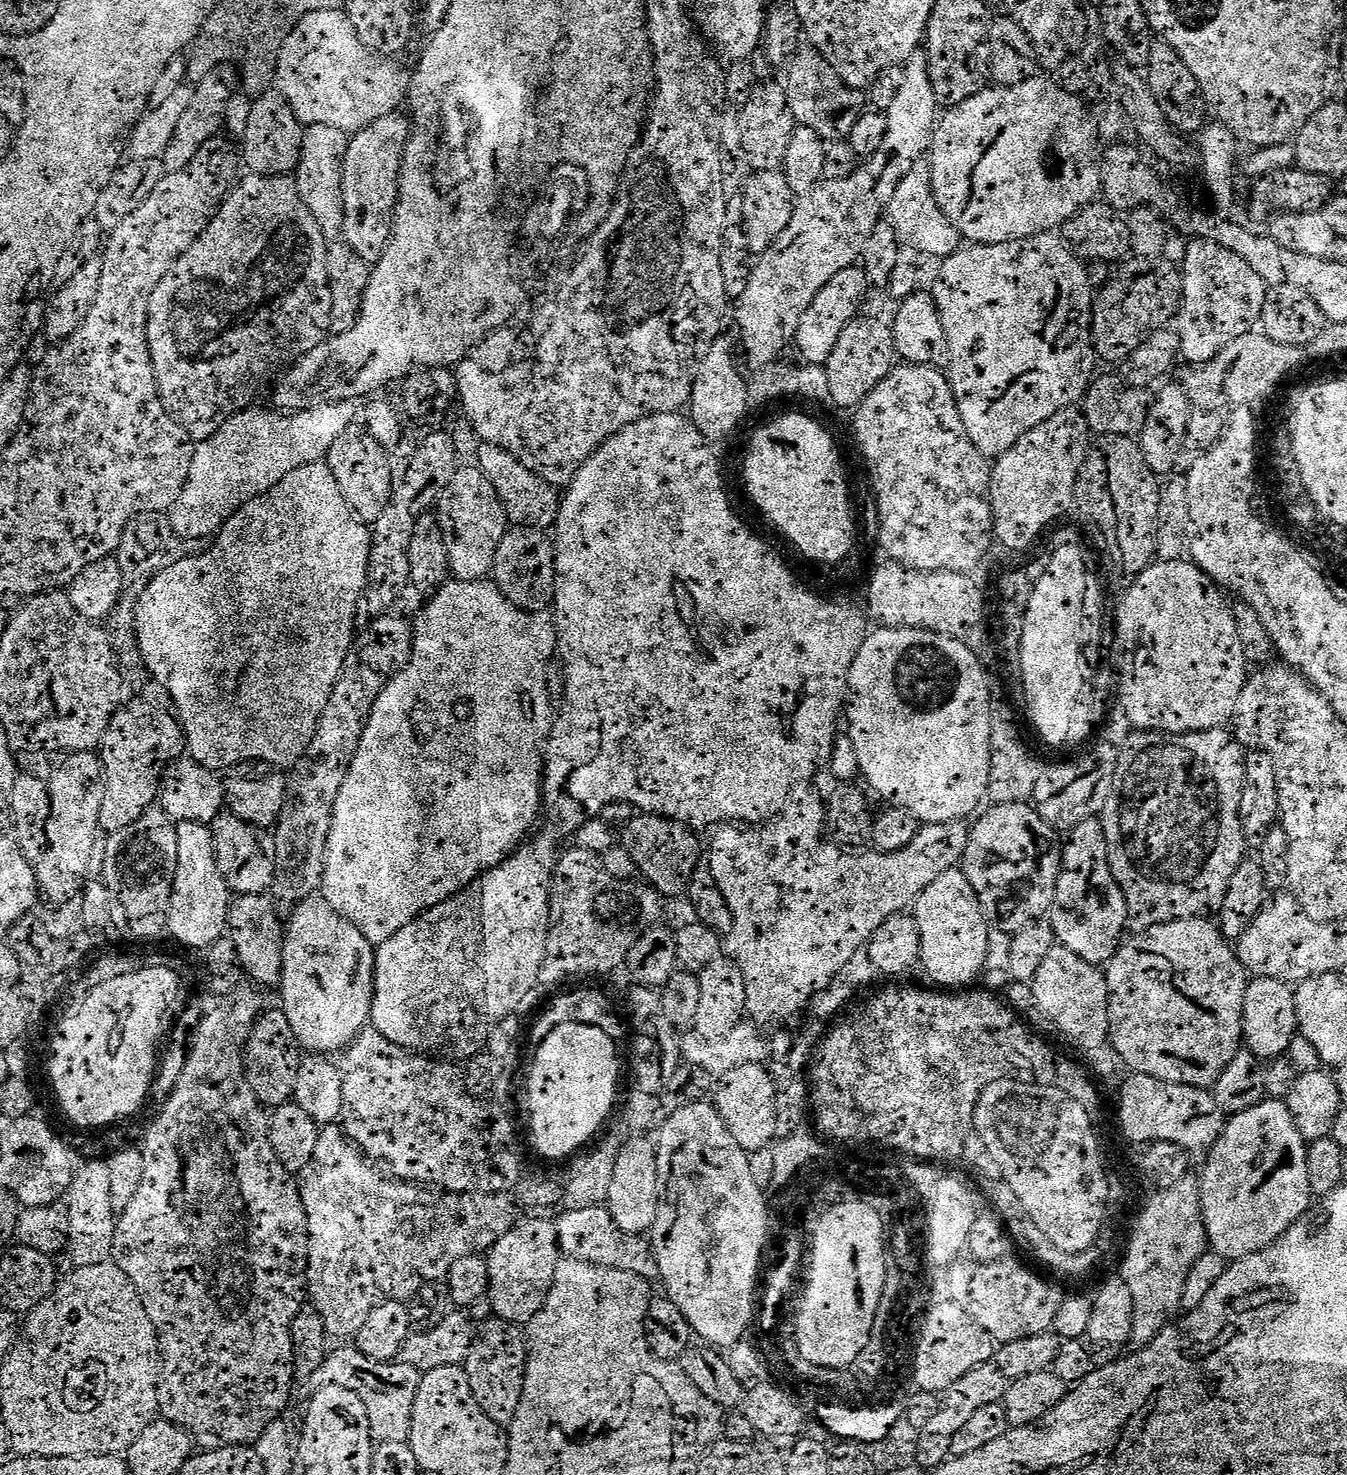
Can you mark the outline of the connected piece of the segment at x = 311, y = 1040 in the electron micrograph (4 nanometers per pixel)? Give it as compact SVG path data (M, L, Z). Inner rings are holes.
M312 895L308 899L301 899L300 905L292 912L292 917L287 917L286 931L284 934L284 957L282 958L282 974L280 975L280 983L278 985L279 999L282 1001L282 1011L284 1017L290 1022L290 1026L294 1030L294 1038L300 1043L301 1049L308 1054L337 1054L343 1053L351 1047L353 1040L369 1027L372 1019L372 995L376 989L376 948L366 938L362 938L362 934L358 931L358 926L354 926L354 922L346 922L346 918L342 918L342 914L338 914L338 910L334 910L334 906L330 906L330 902L326 902L319 895Z

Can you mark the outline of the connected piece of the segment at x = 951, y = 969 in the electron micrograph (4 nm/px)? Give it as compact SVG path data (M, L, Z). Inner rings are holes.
M959 867L946 870L946 874L935 874L931 879L932 881L927 881L924 884L922 894L916 900L914 915L918 930L928 930L930 932L930 938L926 934L926 940L920 940L920 942L926 942L926 946L920 946L920 950L926 950L926 952L920 952L920 958L934 958L934 962L919 962L919 967L922 970L930 970L934 966L934 972L930 973L934 974L931 981L933 985L944 990L960 990L971 985L968 983L983 970L984 963L988 960L988 931L990 931L990 925L978 898L974 894L974 886L970 886L966 874Z

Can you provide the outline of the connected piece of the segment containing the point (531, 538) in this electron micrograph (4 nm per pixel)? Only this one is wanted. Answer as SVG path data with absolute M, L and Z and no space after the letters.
M509 527L498 546L491 575L500 593L523 612L547 613L556 603L556 549L538 528Z

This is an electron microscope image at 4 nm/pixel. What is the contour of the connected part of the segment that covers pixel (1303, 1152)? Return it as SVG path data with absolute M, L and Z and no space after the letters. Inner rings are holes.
M1265 1098L1261 1104L1245 1112L1235 1113L1225 1123L1223 1134L1207 1153L1204 1177L1199 1177L1200 1205L1204 1211L1204 1229L1211 1251L1225 1256L1225 1261L1241 1260L1270 1246L1298 1222L1314 1203L1308 1173L1308 1144L1296 1124L1293 1109L1280 1100Z

